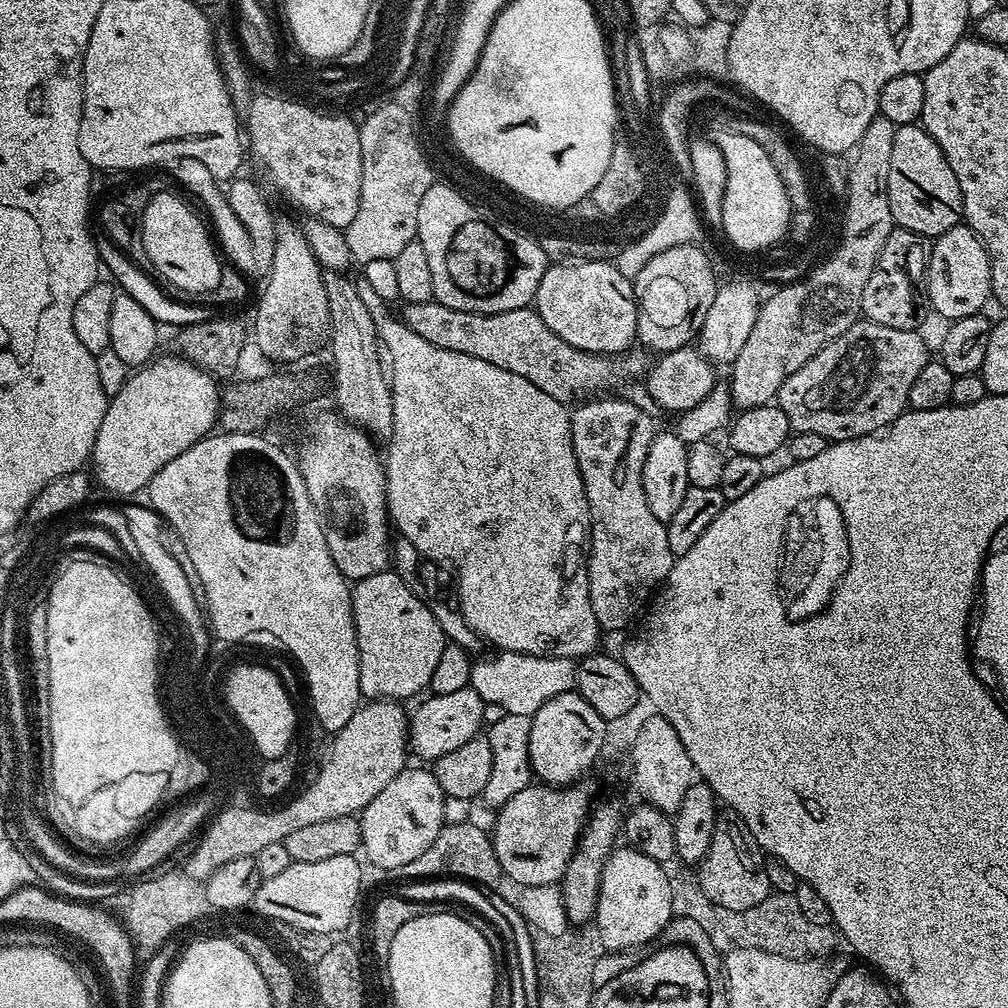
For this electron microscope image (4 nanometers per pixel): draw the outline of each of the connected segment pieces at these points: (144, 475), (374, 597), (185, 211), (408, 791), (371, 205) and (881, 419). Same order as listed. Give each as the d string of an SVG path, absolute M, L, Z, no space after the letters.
M176 354L162 356L129 375L121 390L109 399L102 426L98 426L90 472L99 487L101 484L116 496L132 498L135 492L143 493L166 462L178 458L182 450L190 450L218 424L217 381L188 359Z
M394 570L355 581L352 621L356 627L361 697L404 702L407 696L419 697L419 692L428 688L446 637L431 607L412 592L413 585Z
M172 192L149 195L148 205L142 214L145 256L150 258L157 277L184 294L209 294L218 286L222 260L210 235L209 225L205 221L204 224L196 217L195 210Z
M405 767L404 771L399 772L394 782L390 782L390 786L386 786L386 790L382 790L382 794L378 794L374 802L366 805L358 816L363 855L368 855L369 862L380 868L395 870L398 866L406 866L406 862L414 862L414 858L418 858L418 854L425 852L430 847L430 842L438 838L445 825L442 814L445 795L438 786L438 778L427 767L412 767Z
M389 107L384 111L373 111L363 117L365 120L359 125L360 145L362 146L362 190L358 198L358 214L354 214L354 222L344 229L346 246L350 246L350 254L357 265L375 260L393 260L406 242L416 239L418 230L418 202L422 202L421 195L430 190L434 182L434 171L425 167L417 151L414 130L409 127L408 116L401 107Z
M861 319L840 337L834 338L814 353L804 366L798 367L794 374L782 382L778 393L780 409L782 414L786 414L792 432L822 434L824 440L835 442L871 436L879 433L881 428L893 424L908 408L910 386L914 383L914 378L918 378L922 366L926 366L930 359L930 353L920 334L916 330L894 330L890 326Z

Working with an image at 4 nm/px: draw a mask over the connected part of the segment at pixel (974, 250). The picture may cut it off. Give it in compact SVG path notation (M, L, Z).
M961 222L940 236L935 237L927 253L926 295L931 311L936 311L945 322L964 319L985 311L984 303L992 296L990 258L984 243L974 230Z

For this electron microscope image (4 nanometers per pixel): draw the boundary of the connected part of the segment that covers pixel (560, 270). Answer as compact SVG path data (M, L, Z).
M577 260L575 262L552 262L549 263L547 270L542 274L542 282L538 282L534 309L542 320L546 322L554 334L568 342L570 346L577 347L578 350L590 352L594 355L615 356L623 354L636 340L636 295L632 289L633 281L627 280L623 274L616 269L615 263L607 260Z

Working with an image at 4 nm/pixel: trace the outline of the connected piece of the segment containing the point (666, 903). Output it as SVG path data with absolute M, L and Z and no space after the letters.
M617 847L602 870L594 917L594 931L602 947L609 952L626 952L651 945L651 940L663 933L672 917L670 886L661 864L646 858L636 848Z

